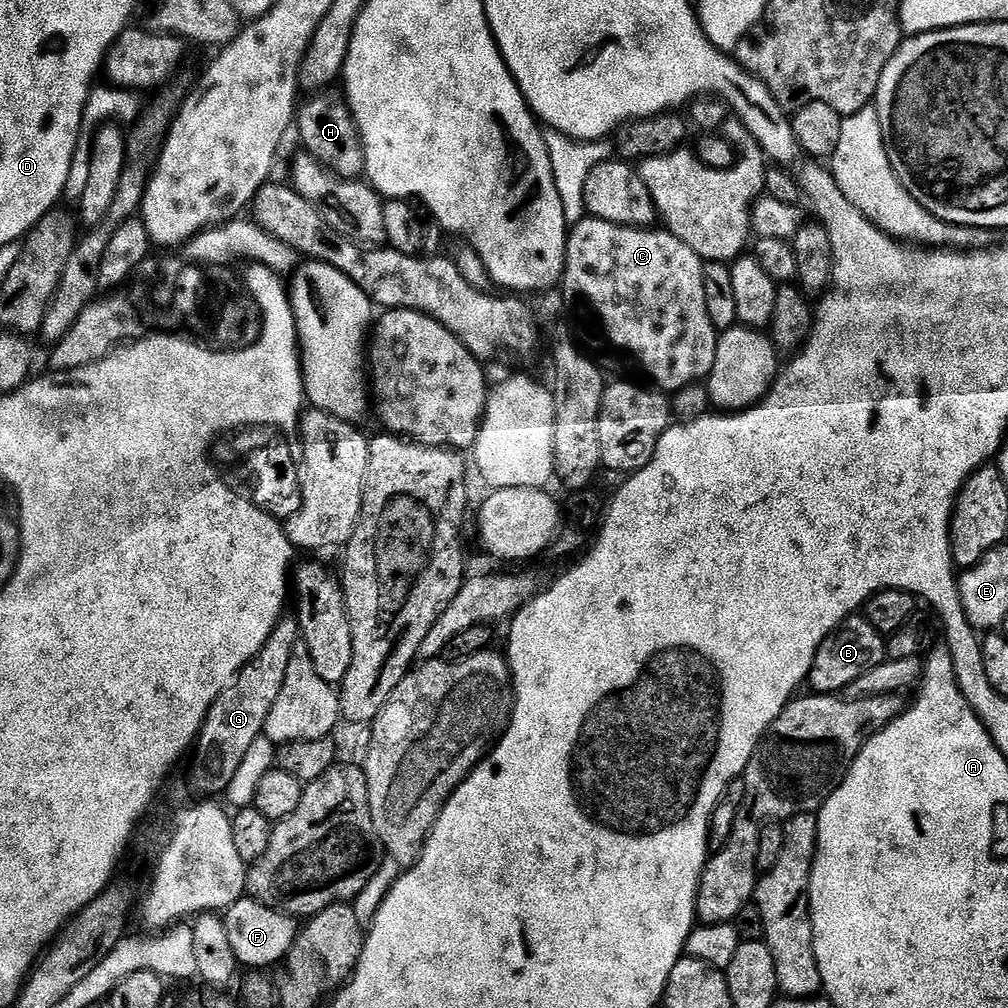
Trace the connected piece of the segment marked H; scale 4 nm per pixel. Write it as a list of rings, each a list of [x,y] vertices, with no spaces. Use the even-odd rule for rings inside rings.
[[[336,90],[318,92],[307,99],[305,104],[303,101],[299,105],[294,120],[295,131],[300,131],[300,140],[304,143],[303,151],[343,180],[361,179],[365,175],[364,143],[360,140],[360,131],[347,99]]]

